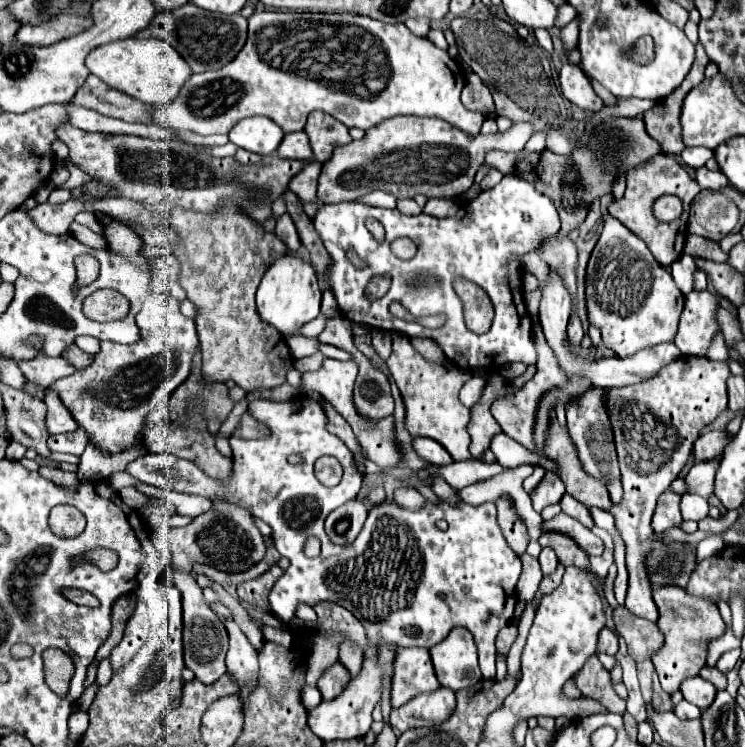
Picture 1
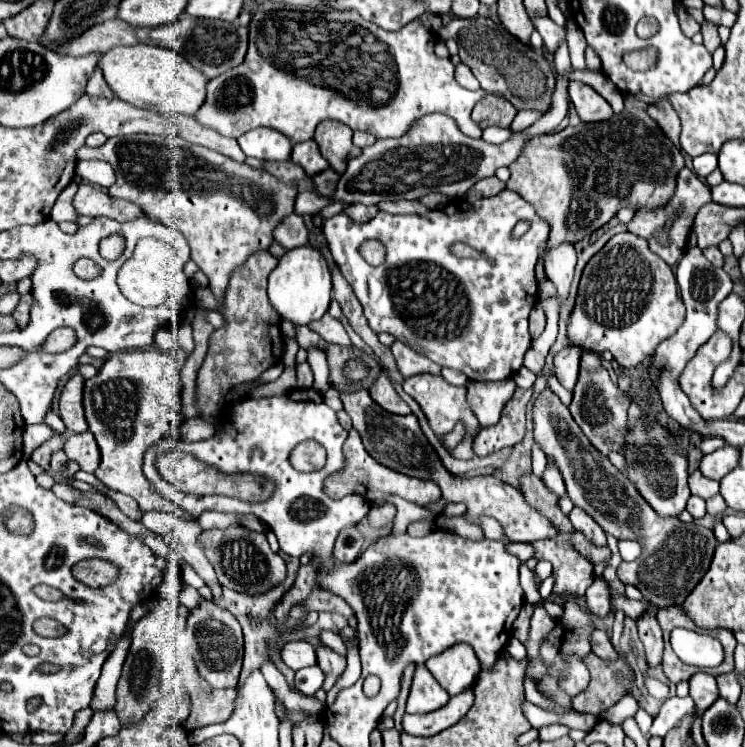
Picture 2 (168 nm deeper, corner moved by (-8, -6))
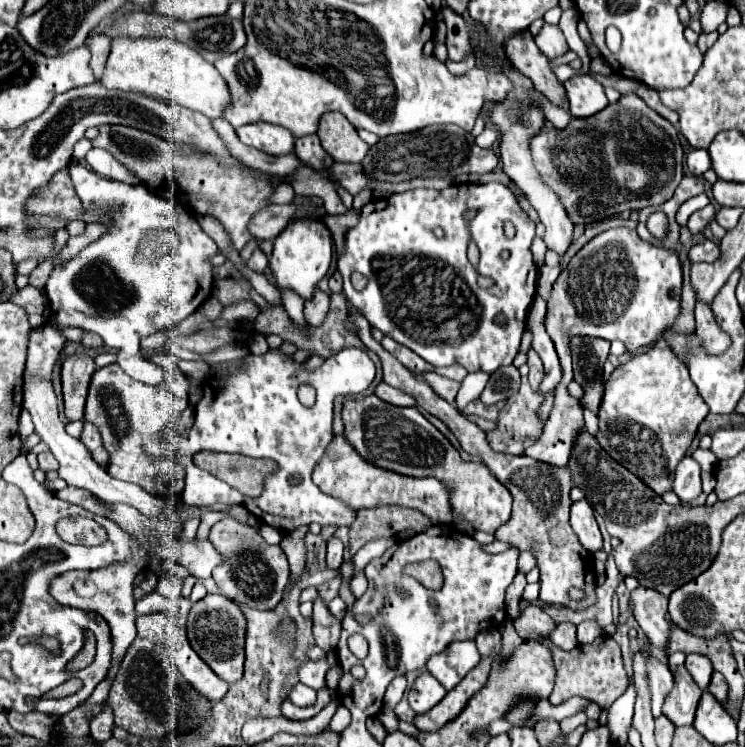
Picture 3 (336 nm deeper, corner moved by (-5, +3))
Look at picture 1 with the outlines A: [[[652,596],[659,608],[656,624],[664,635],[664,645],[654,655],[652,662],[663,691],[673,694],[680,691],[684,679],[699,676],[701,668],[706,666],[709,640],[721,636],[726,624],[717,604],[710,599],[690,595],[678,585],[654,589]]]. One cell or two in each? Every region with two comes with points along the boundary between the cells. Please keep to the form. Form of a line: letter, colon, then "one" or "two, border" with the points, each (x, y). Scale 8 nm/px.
A: one

